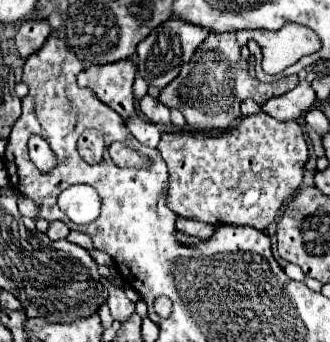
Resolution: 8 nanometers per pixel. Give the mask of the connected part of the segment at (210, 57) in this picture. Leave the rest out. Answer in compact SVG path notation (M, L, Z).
M249 30L223 32L223 34L211 32L201 42L201 48L197 48L197 52L193 54L193 60L189 60L189 64L181 68L177 80L173 80L161 90L159 102L165 104L167 108L177 108L193 130L207 130L207 128L225 130L241 118L239 104L243 100L251 98L257 104L263 104L269 98L281 96L283 92L293 90L299 84L297 76L285 76L285 78L279 78L277 82L265 84L253 78L249 72L245 72L239 64L241 48L245 46L245 44L237 44L237 40L241 38L251 38L251 32Z

